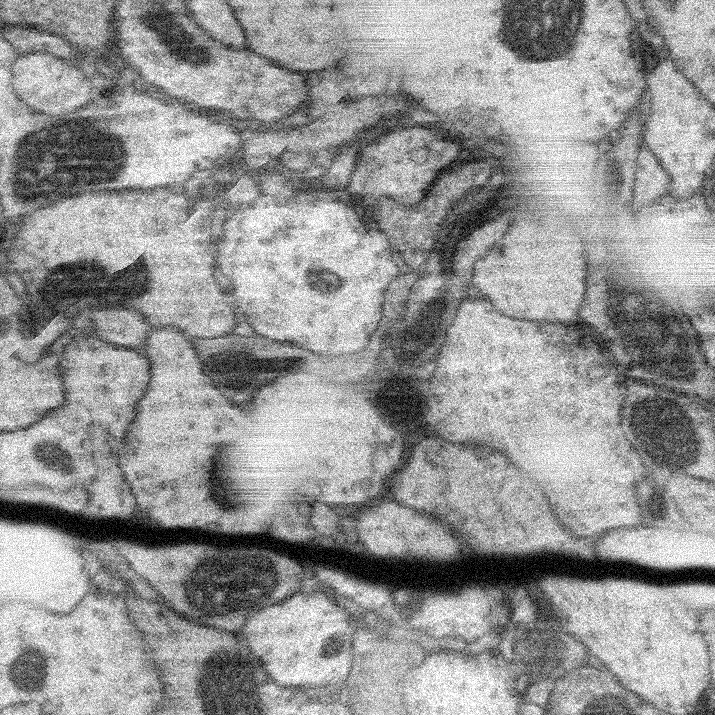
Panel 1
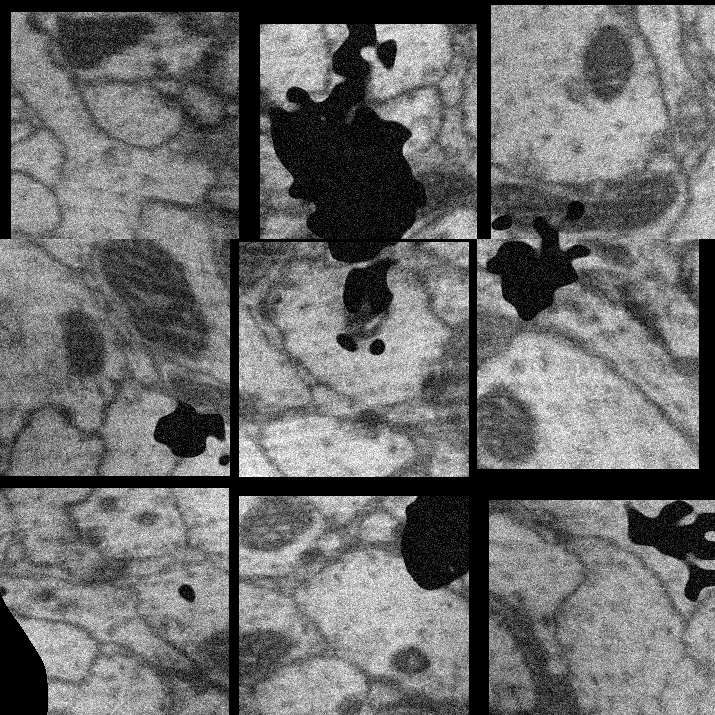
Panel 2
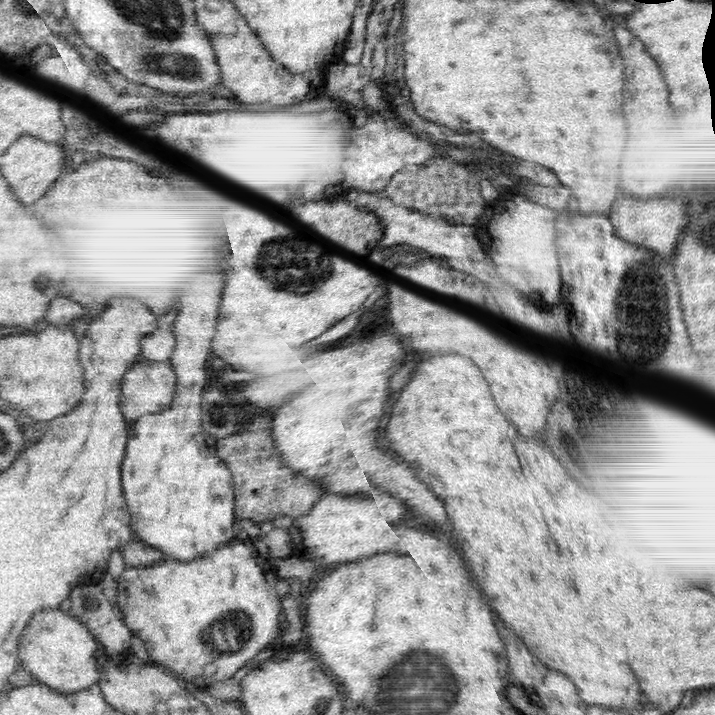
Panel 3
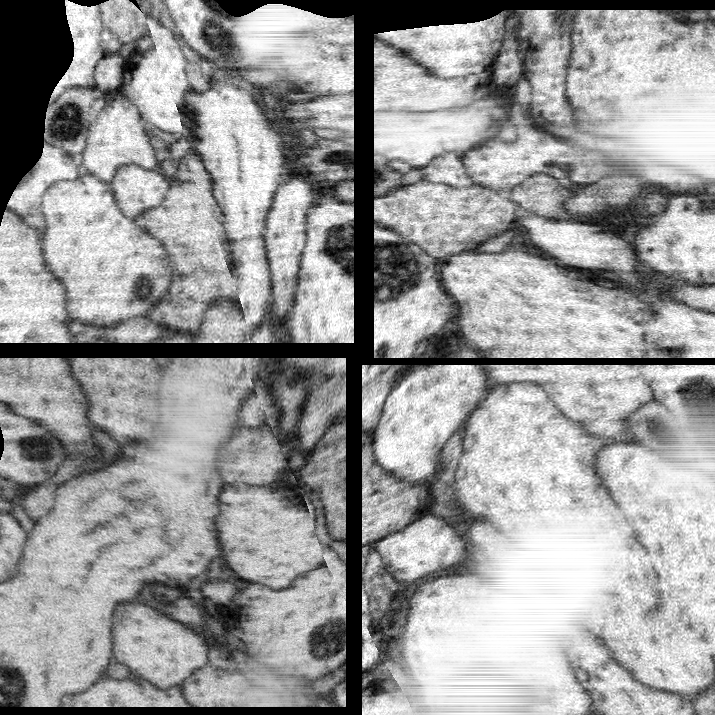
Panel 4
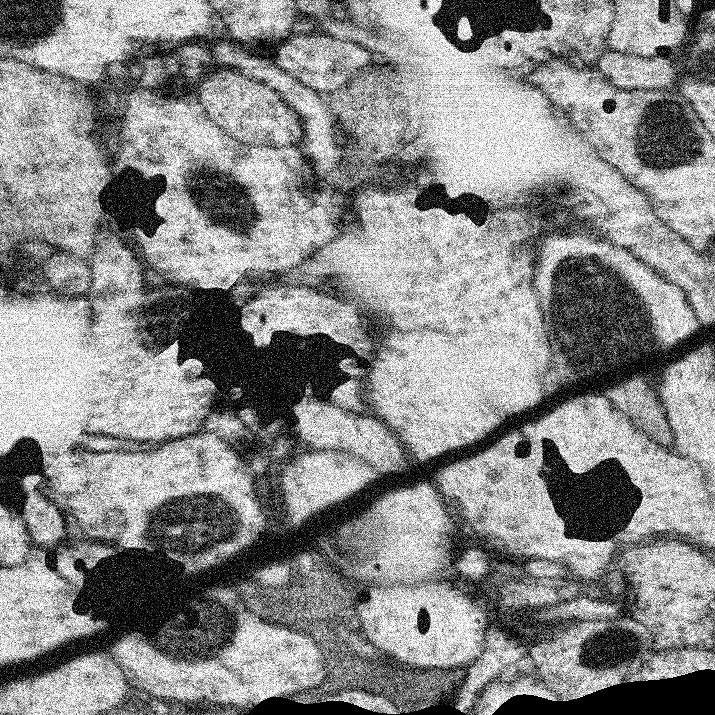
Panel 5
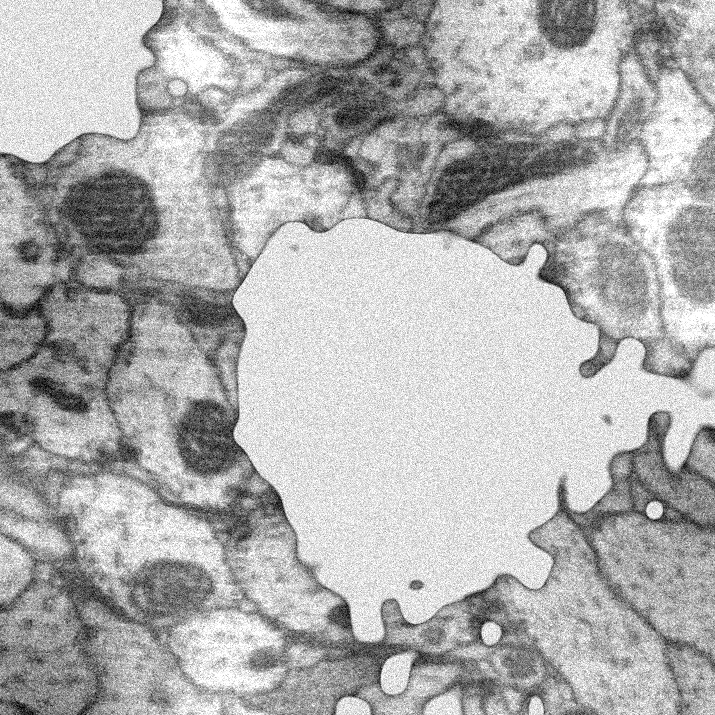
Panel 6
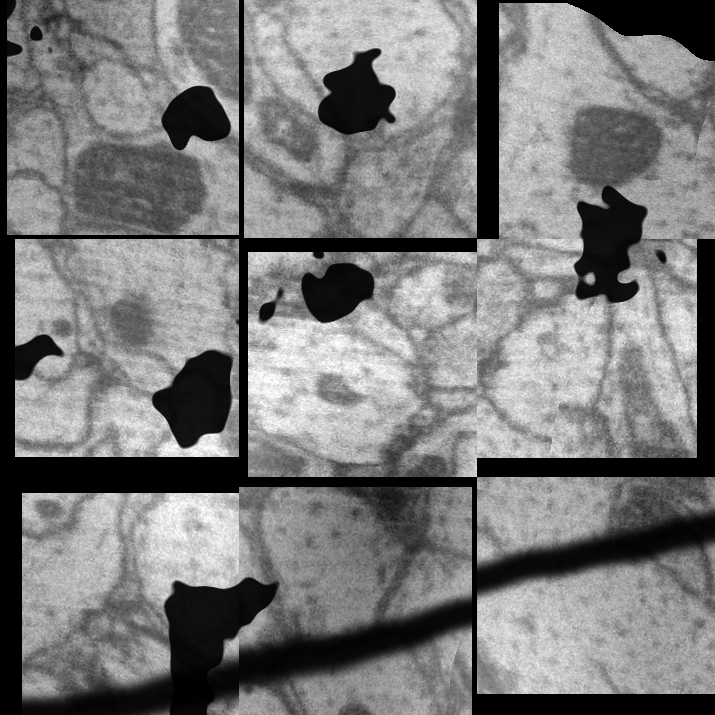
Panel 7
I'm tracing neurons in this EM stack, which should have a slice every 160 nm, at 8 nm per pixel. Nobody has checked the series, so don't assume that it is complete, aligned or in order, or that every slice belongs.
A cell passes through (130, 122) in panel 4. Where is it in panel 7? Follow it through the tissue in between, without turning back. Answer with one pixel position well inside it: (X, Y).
(37, 142)

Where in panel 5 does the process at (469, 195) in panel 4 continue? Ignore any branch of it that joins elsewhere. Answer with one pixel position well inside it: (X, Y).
(240, 107)

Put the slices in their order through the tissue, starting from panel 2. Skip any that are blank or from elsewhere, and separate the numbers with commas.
2, 6, 1, 7, 5, 3, 4

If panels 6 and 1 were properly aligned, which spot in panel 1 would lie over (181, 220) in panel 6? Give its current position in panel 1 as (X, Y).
(185, 277)

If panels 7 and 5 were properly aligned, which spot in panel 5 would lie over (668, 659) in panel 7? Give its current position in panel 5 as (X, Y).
(649, 499)

